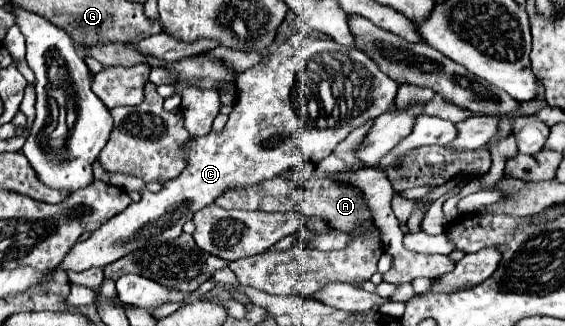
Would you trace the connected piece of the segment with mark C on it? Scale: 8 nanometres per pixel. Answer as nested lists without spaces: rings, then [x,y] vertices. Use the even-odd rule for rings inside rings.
[[[308,31],[292,35],[270,55],[266,65],[258,63],[238,75],[236,85],[238,101],[226,127],[220,133],[192,137],[180,147],[186,159],[184,171],[166,181],[158,193],[144,191],[138,203],[130,203],[86,241],[78,241],[56,265],[58,271],[106,267],[152,239],[176,239],[186,219],[192,219],[196,211],[212,205],[226,191],[256,185],[302,163],[318,165],[354,129],[390,111],[398,93],[398,83],[390,81],[366,53],[336,45],[332,39],[314,39]]]

